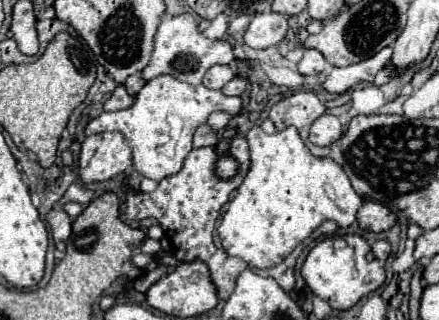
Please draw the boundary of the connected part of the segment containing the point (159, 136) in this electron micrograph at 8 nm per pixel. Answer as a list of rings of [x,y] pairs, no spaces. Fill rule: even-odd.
[[[160,75],[142,87],[130,109],[102,113],[92,119],[86,127],[86,135],[118,129],[132,147],[134,167],[144,177],[162,181],[182,169],[184,157],[192,151],[192,135],[196,127],[206,123],[210,113],[221,111],[235,116],[241,109],[241,97],[226,97],[222,91],[212,91],[204,85],[190,85],[172,75]]]

